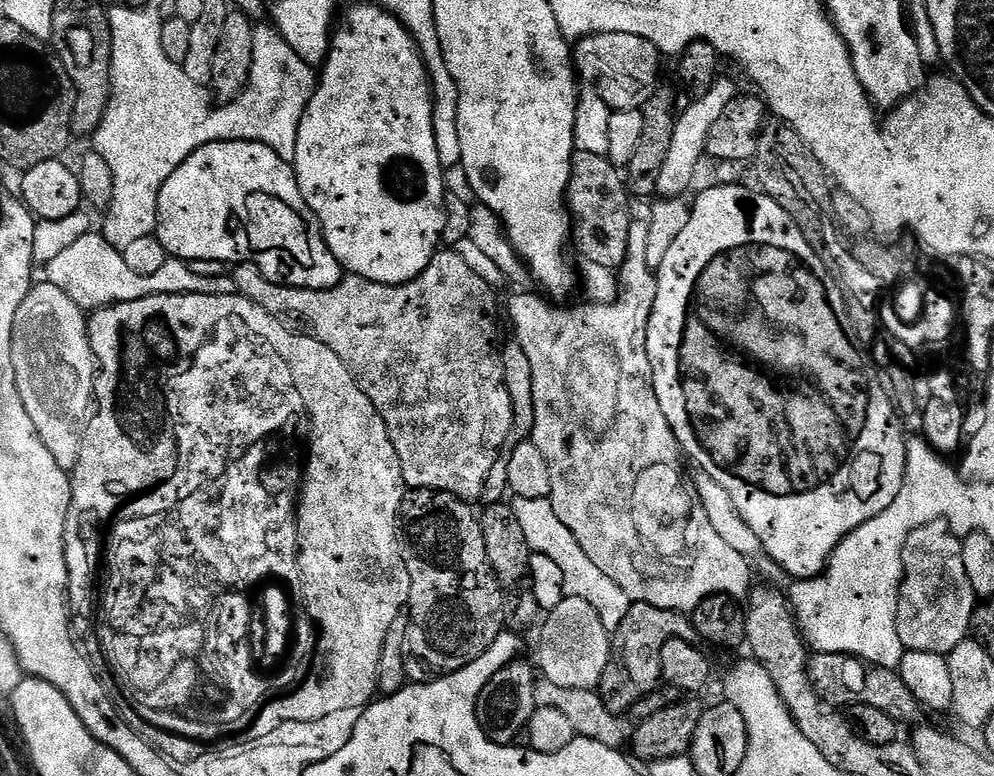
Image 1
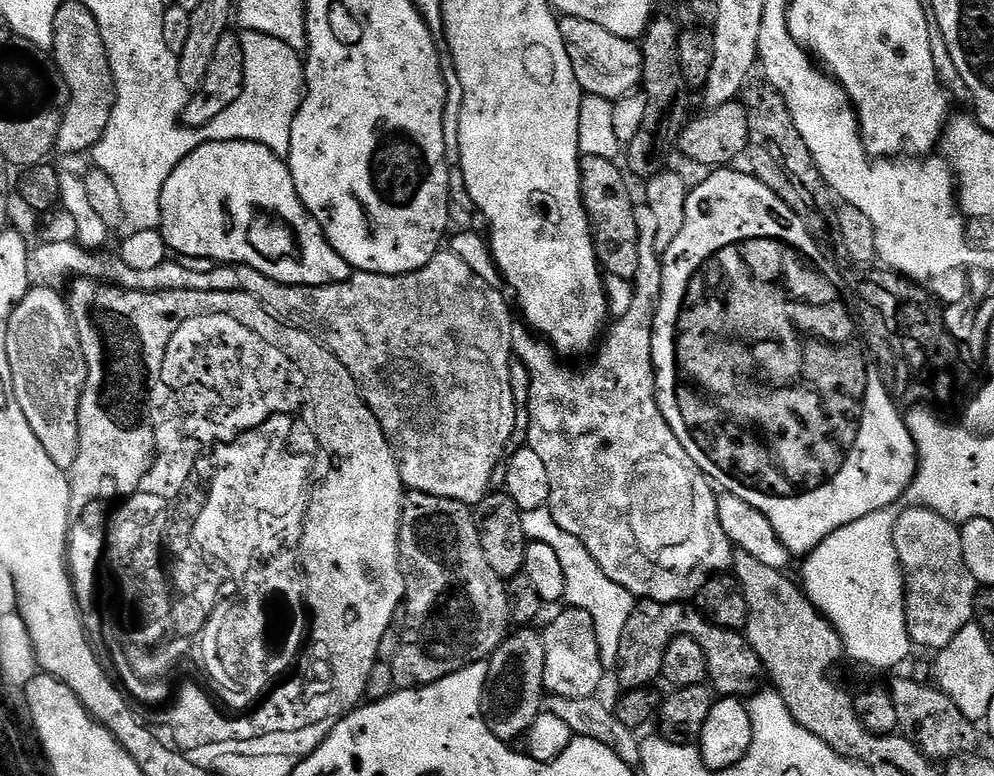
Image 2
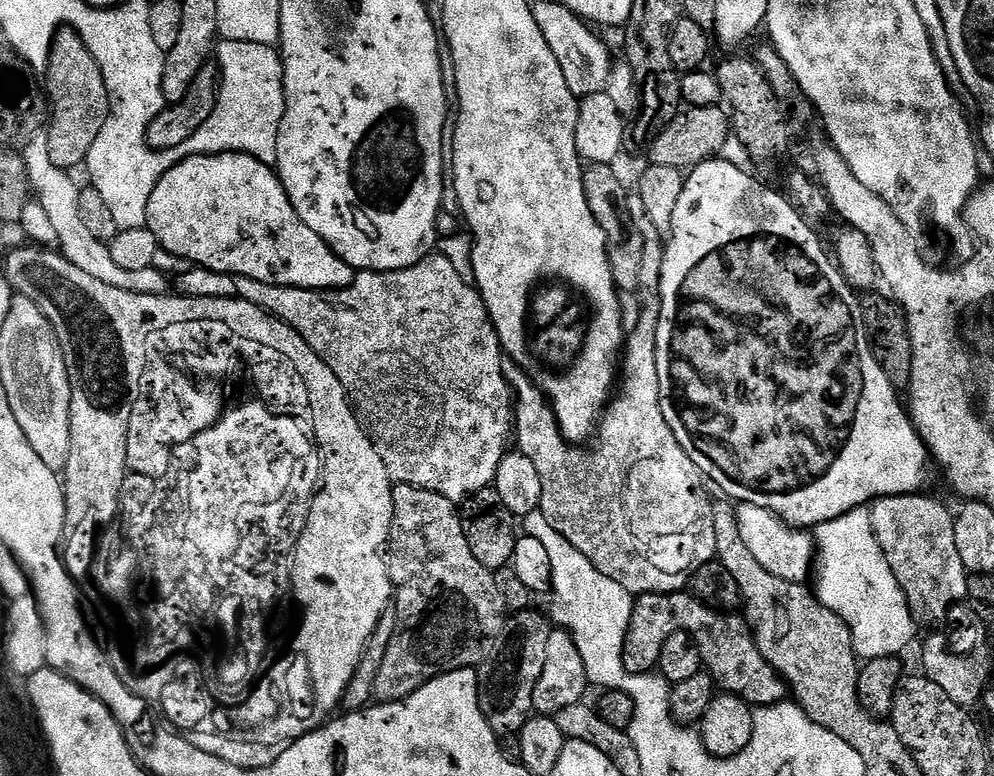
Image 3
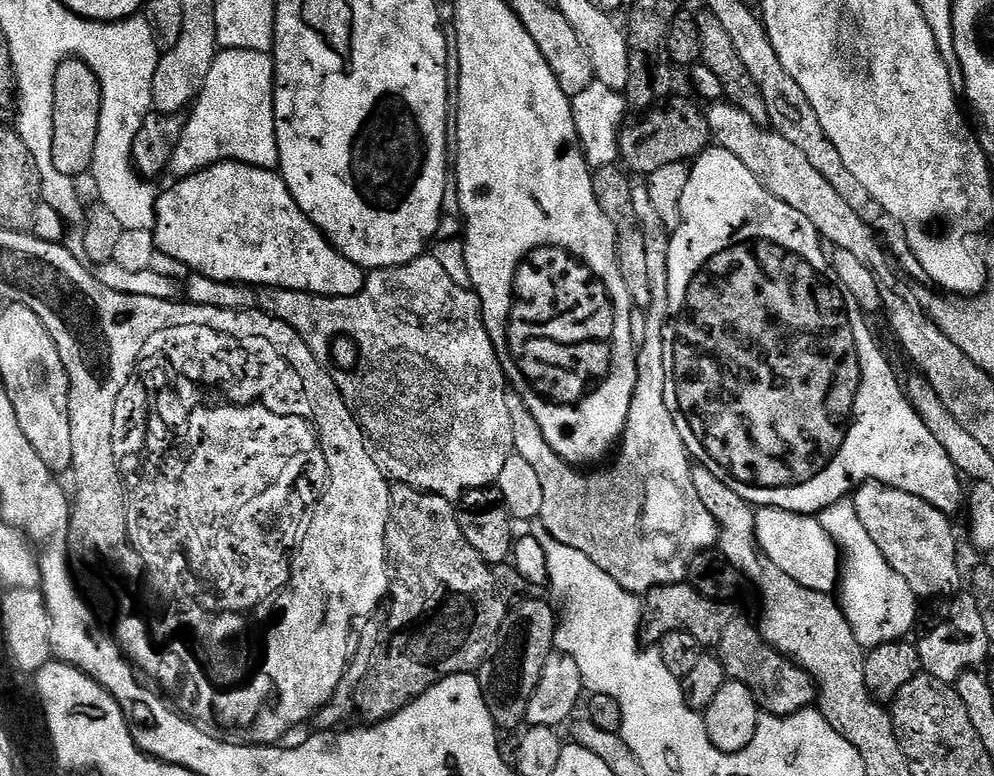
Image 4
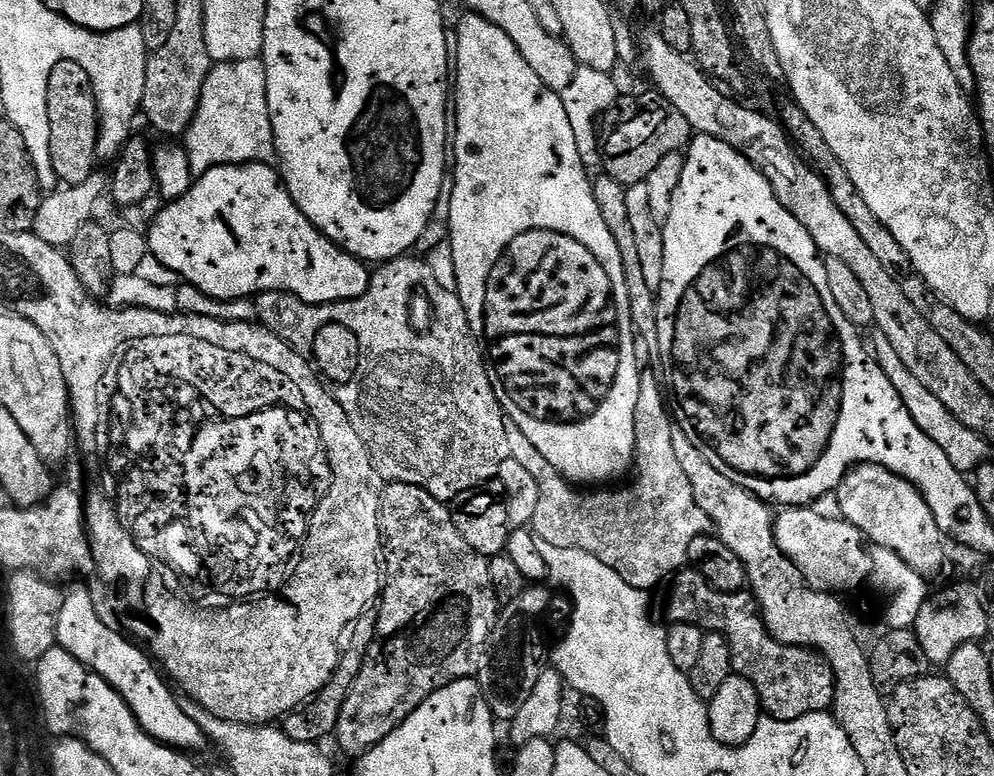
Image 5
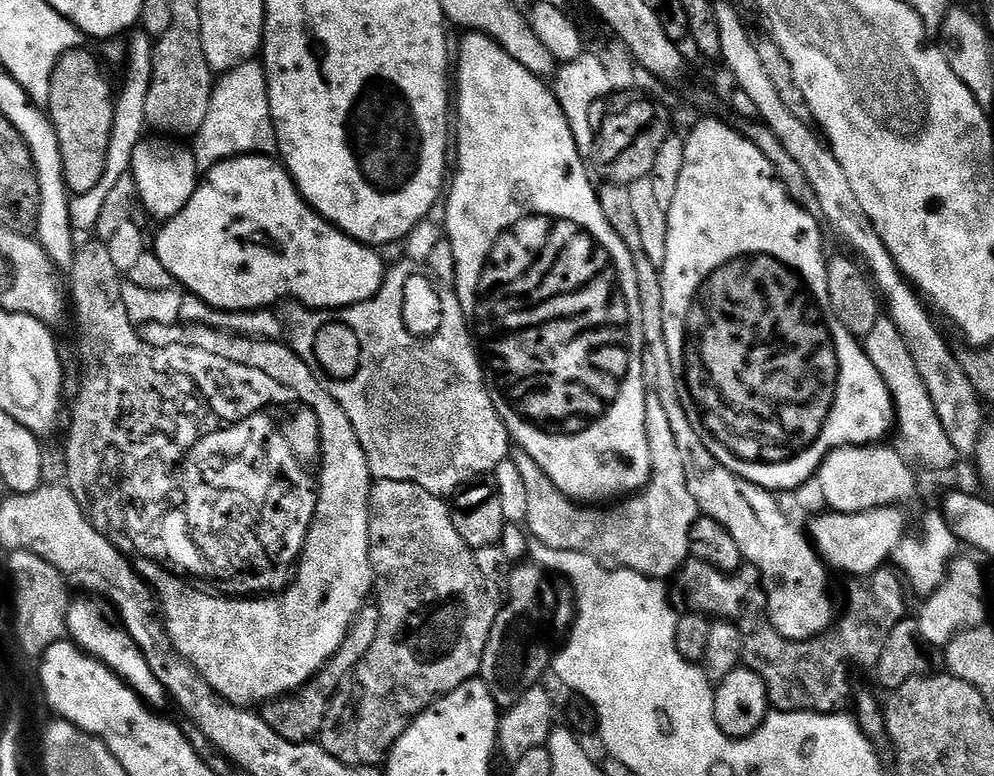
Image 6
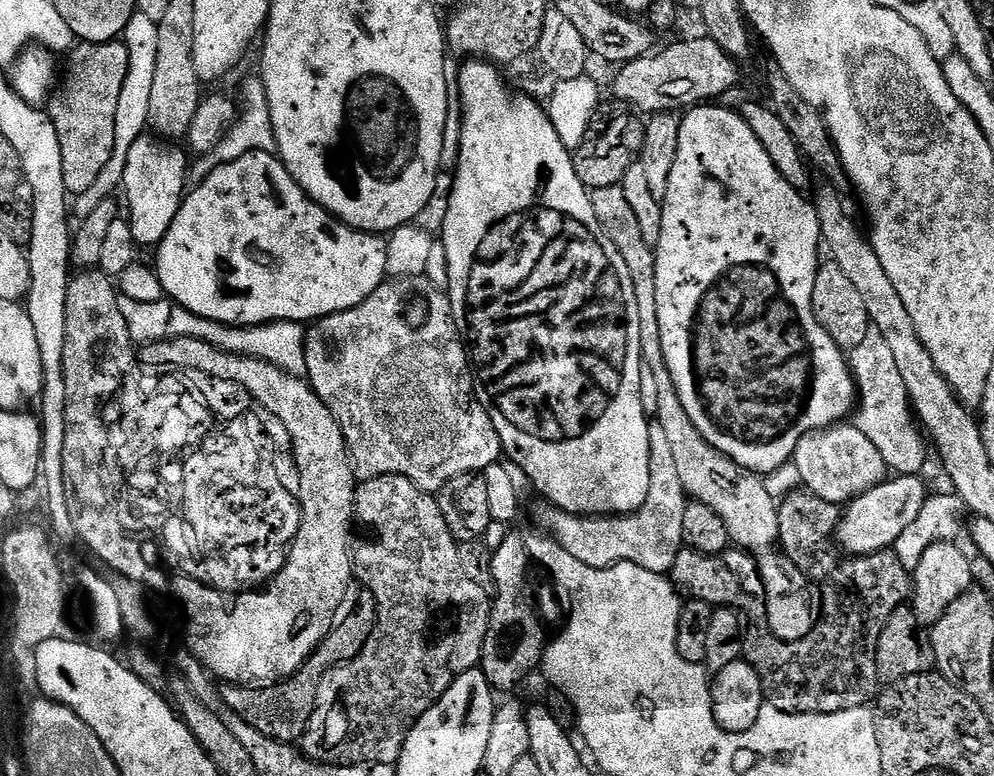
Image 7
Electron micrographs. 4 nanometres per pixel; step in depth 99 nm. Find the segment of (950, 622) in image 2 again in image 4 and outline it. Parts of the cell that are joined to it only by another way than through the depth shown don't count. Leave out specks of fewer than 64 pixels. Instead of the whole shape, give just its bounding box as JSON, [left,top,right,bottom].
[851,482,960,598]

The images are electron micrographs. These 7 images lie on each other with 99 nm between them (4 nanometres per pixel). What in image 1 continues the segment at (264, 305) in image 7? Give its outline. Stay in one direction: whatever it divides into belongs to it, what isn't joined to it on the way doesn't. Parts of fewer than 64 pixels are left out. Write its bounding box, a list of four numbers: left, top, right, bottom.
[155,141,342,290]

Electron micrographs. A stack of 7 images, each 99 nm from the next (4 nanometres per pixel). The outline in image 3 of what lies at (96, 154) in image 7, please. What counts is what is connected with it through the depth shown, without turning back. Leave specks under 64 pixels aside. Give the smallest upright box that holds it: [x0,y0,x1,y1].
[46,28,109,170]

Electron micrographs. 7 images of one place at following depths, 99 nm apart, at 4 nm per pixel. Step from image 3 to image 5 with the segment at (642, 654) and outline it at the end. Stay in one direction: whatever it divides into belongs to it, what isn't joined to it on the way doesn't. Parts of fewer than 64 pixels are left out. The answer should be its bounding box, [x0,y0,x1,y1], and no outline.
[668,566,836,720]

